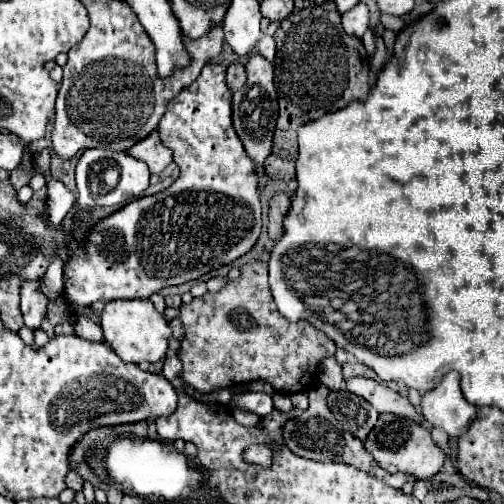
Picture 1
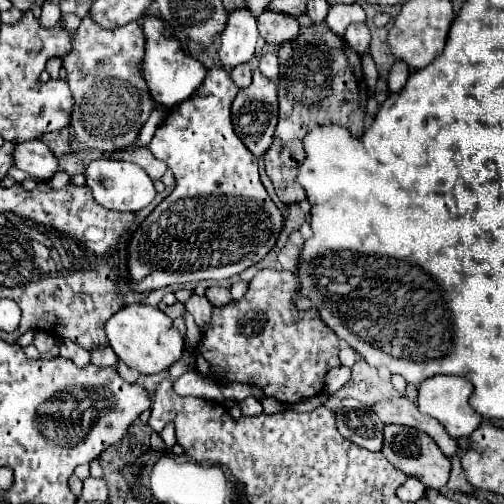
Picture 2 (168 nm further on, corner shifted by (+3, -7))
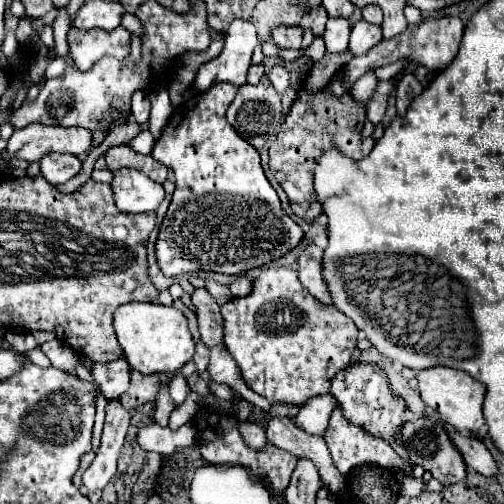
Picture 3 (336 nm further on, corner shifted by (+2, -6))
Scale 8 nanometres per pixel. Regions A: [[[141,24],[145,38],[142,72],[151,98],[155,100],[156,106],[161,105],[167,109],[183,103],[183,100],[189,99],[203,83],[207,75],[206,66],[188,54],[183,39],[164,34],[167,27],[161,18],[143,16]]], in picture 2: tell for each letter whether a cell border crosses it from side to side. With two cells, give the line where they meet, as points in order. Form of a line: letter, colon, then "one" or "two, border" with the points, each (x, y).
A: one

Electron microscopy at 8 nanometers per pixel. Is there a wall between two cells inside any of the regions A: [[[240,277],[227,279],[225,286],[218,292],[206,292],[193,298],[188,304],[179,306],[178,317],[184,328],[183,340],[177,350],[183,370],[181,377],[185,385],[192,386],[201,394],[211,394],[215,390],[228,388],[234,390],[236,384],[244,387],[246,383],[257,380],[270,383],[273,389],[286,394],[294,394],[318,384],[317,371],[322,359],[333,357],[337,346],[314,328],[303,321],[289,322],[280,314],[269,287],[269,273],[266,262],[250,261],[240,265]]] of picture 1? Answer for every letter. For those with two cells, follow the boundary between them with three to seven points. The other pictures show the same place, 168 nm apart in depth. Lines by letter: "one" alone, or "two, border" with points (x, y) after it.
A: one

